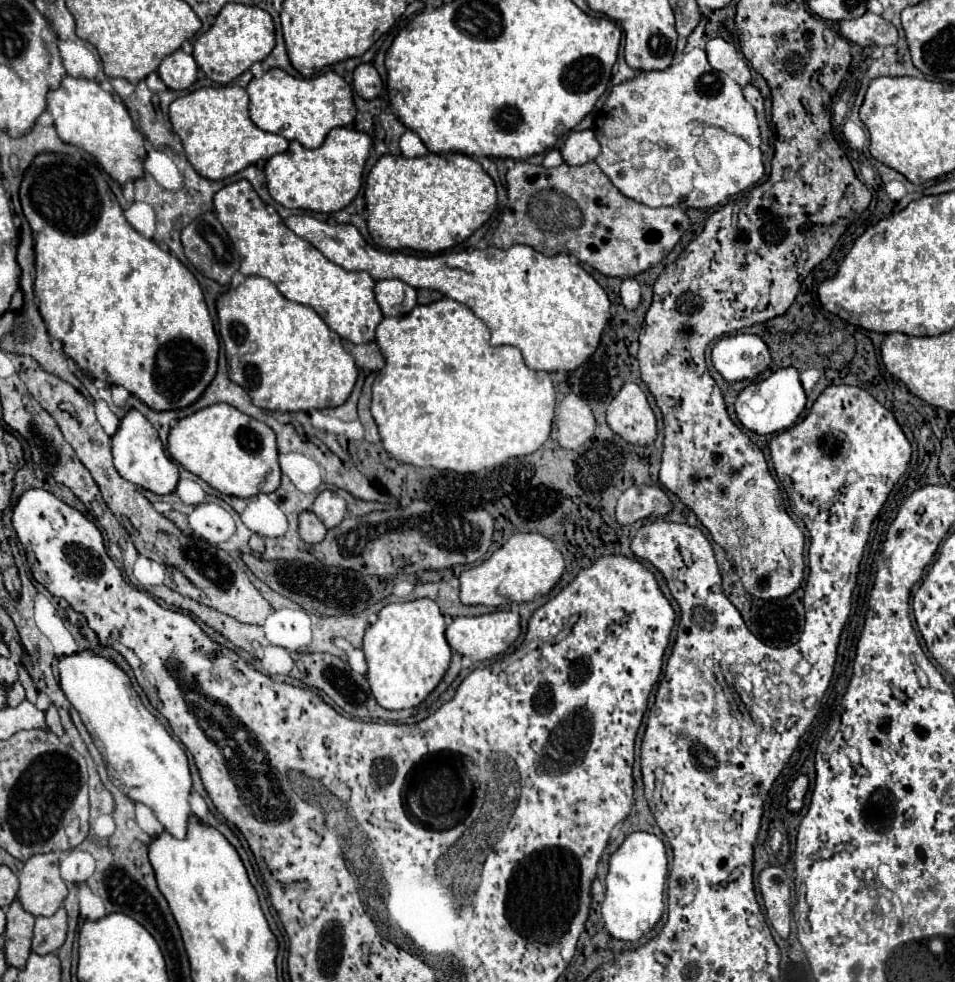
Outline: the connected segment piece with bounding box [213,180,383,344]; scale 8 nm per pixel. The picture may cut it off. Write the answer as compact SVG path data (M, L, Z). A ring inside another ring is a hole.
M237 180L233 184L223 186L213 196L213 204L215 204L217 220L223 224L225 232L229 234L235 250L241 254L241 272L245 276L263 276L263 278L271 280L285 298L313 308L333 332L337 332L341 338L345 338L353 344L365 344L375 338L375 328L383 320L383 314L381 314L381 310L375 302L375 294L373 294L375 280L367 272L349 272L349 270L329 262L305 238L293 234L277 212L269 214L265 202L257 196L257 192L253 190L253 186L247 180Z

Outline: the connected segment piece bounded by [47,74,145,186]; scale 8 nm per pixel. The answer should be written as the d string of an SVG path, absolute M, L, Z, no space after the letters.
M65 76L57 90L47 92L47 110L55 120L57 134L63 142L75 144L93 154L103 170L121 186L127 180L135 180L143 174L141 152L145 152L143 136L139 128L129 120L129 112L121 100L115 100L113 92L105 92L95 80Z

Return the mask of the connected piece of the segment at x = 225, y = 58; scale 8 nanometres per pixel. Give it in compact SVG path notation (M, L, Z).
M225 4L215 24L195 40L193 58L197 66L217 84L229 84L251 64L265 60L275 48L275 26L269 12L247 4Z

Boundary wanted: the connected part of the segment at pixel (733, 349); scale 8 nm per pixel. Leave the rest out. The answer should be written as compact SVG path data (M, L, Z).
M733 334L721 338L711 354L715 370L727 382L755 380L771 364L767 344L755 334Z

